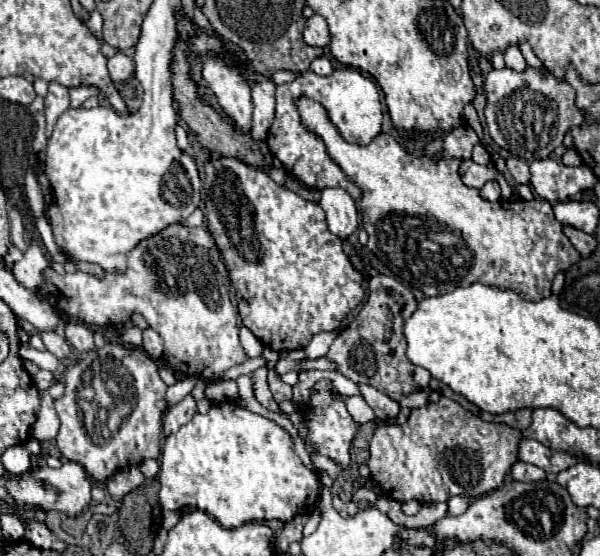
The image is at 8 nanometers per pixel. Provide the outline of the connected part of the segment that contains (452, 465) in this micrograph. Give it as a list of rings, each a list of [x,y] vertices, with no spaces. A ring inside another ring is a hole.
[[[441,396],[437,402],[429,402],[421,408],[411,410],[411,416],[405,424],[387,424],[379,426],[371,438],[371,458],[369,468],[373,480],[381,486],[383,494],[397,502],[445,502],[455,494],[477,498],[491,490],[497,490],[497,486],[503,484],[505,474],[517,462],[519,452],[519,440],[521,432],[517,428],[511,428],[507,424],[493,424],[483,422],[479,416],[465,410],[459,402],[449,400]]]

